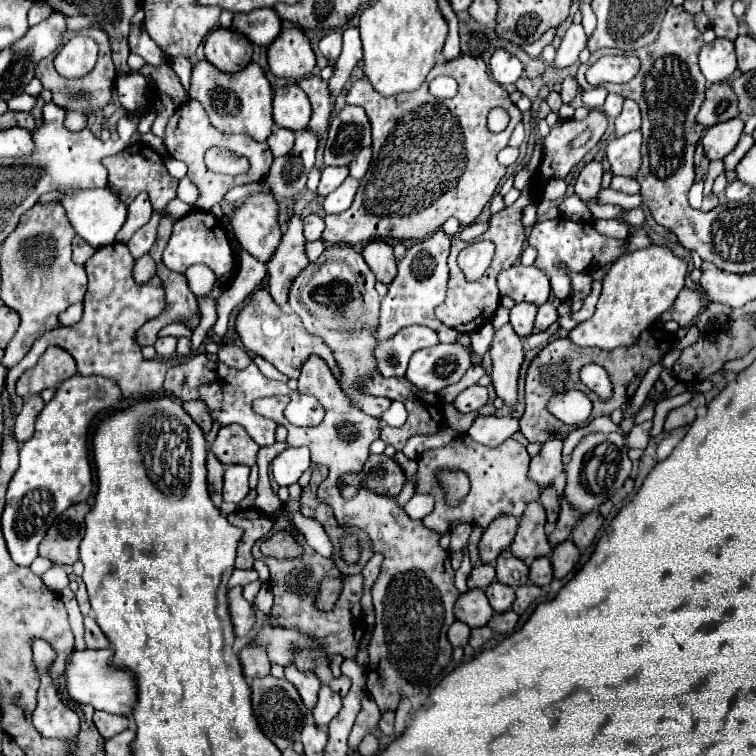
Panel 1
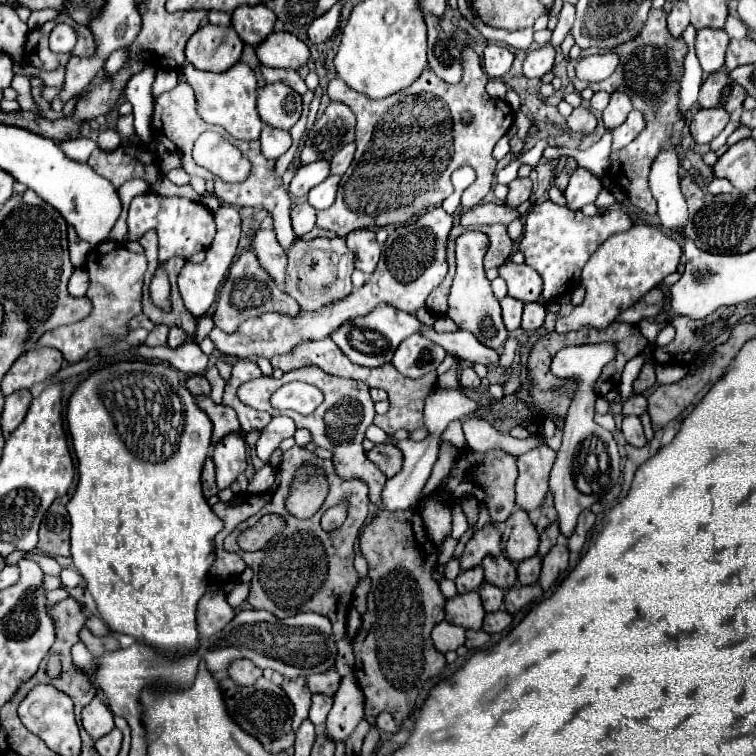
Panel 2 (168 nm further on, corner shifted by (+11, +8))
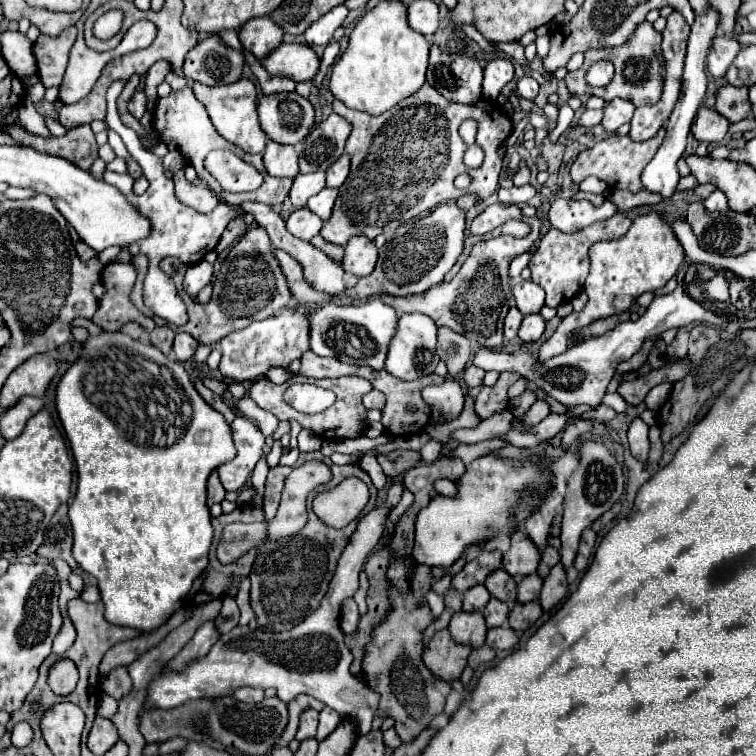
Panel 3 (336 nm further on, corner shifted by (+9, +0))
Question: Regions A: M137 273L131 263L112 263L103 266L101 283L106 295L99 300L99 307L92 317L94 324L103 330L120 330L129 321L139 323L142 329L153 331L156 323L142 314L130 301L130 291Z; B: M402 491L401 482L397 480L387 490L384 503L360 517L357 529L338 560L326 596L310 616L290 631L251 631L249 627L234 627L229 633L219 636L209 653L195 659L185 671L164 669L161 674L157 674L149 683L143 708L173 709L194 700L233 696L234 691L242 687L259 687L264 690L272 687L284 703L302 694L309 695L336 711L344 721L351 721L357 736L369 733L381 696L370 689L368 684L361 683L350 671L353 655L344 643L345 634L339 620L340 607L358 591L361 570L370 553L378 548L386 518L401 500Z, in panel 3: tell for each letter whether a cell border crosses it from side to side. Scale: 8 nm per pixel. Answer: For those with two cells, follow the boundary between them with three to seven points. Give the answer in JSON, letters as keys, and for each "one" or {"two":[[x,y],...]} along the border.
{"A":"one","B":"one"}

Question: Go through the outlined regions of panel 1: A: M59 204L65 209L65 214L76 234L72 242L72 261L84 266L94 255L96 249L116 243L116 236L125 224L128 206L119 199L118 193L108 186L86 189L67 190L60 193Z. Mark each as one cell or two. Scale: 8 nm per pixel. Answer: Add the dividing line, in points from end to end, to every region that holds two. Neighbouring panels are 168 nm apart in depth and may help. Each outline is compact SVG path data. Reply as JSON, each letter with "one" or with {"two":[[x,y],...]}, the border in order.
{"A":{"two":[[76,234],[86,240],[95,250]]}}

